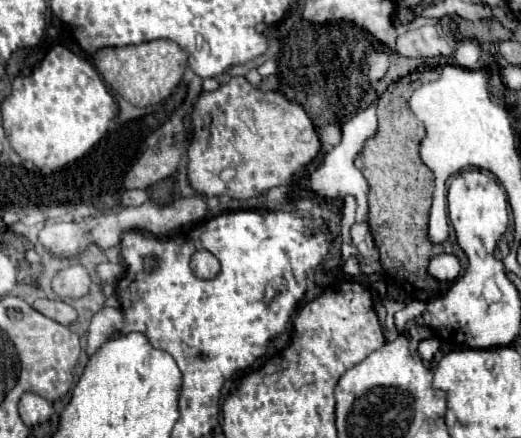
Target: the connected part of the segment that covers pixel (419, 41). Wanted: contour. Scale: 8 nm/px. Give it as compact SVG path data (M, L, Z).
M425 25L401 35L397 39L395 51L403 57L435 57L453 53L449 45L443 45L443 37L439 37L433 25Z

